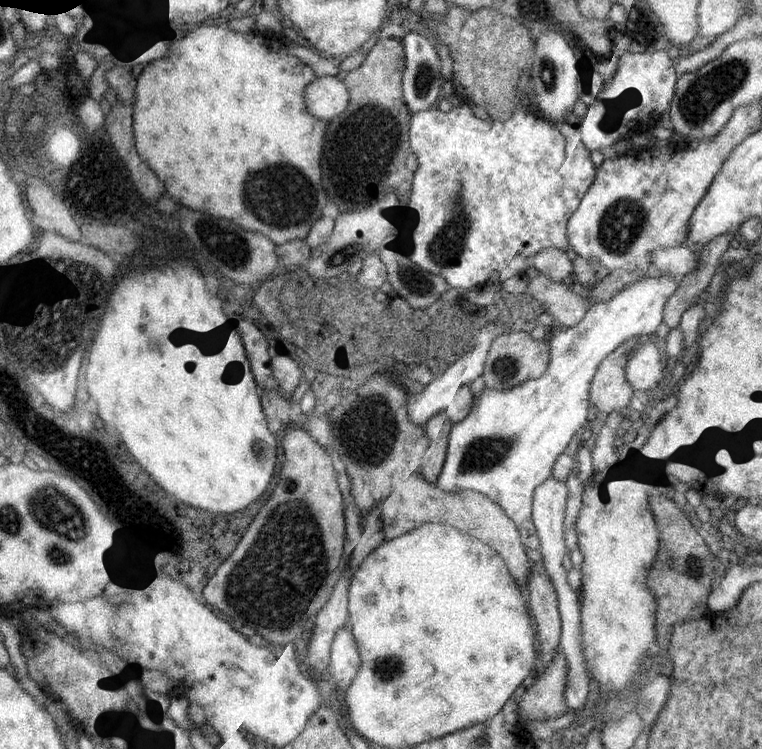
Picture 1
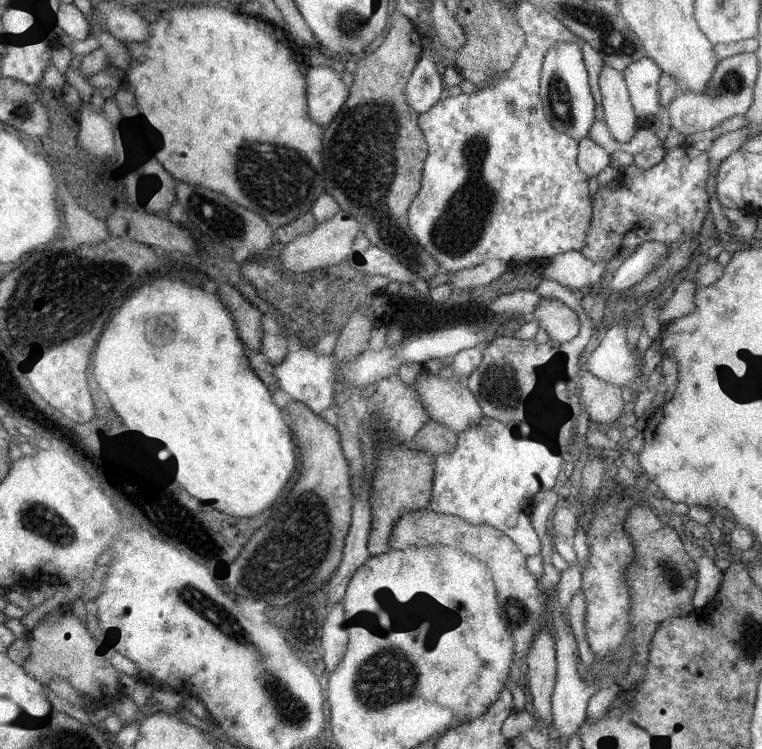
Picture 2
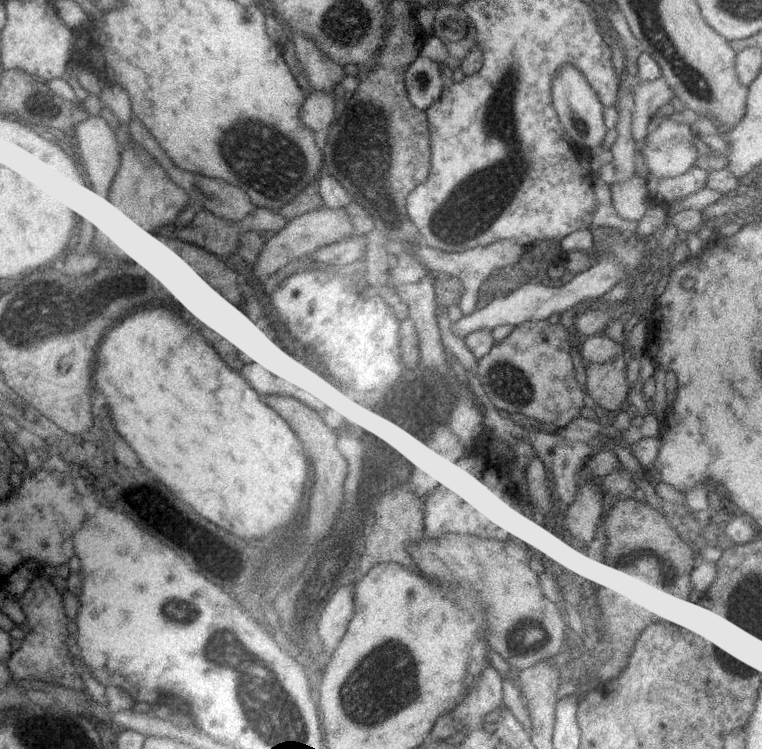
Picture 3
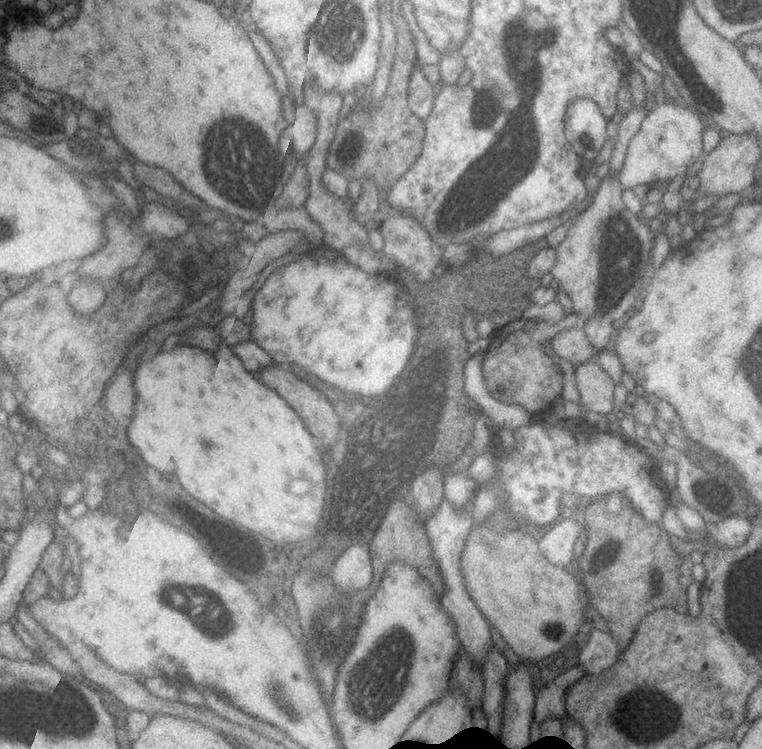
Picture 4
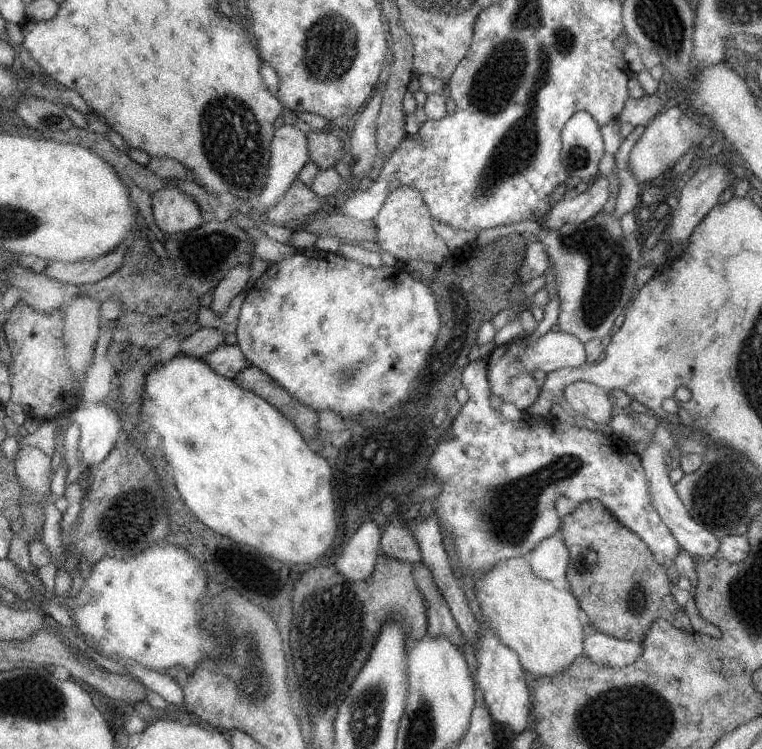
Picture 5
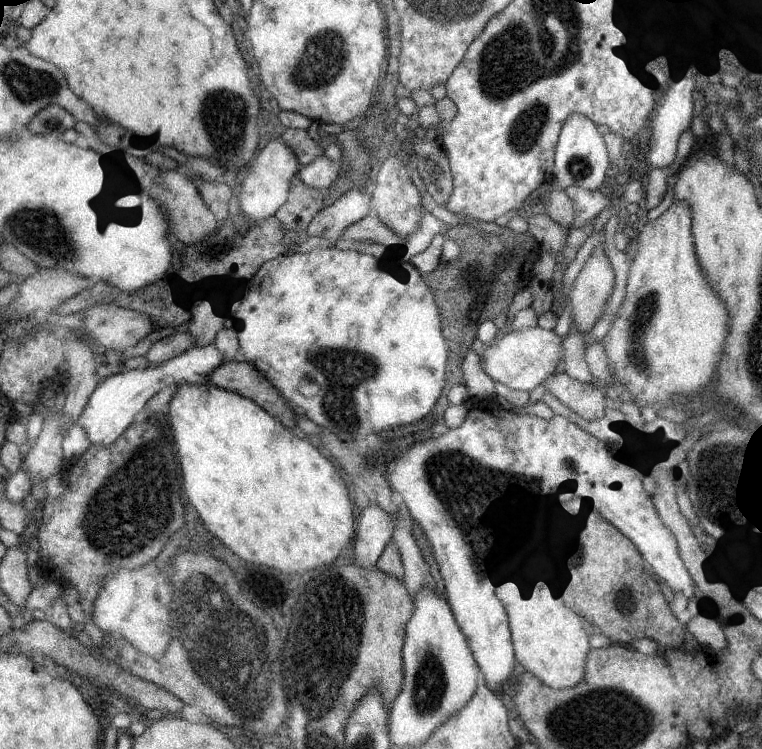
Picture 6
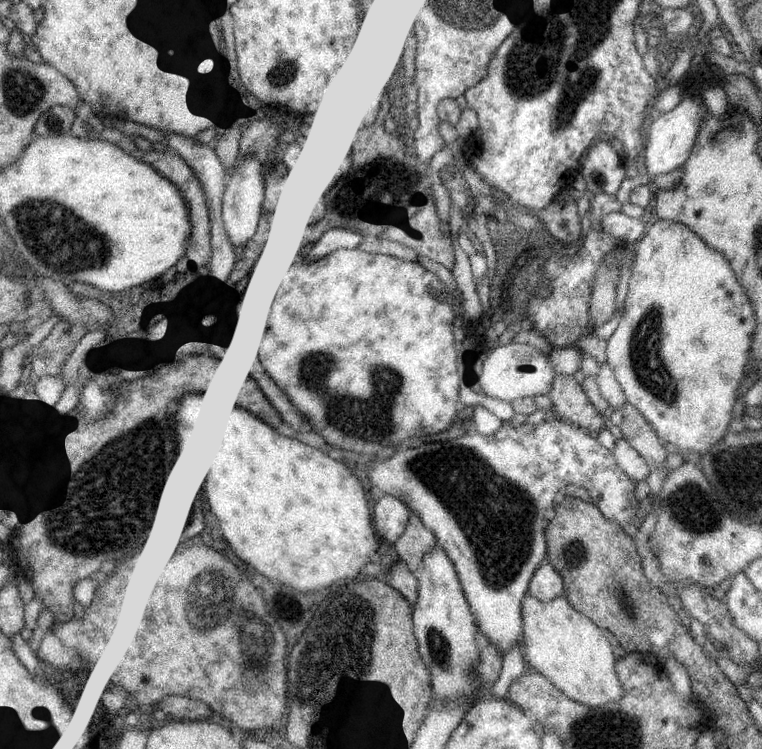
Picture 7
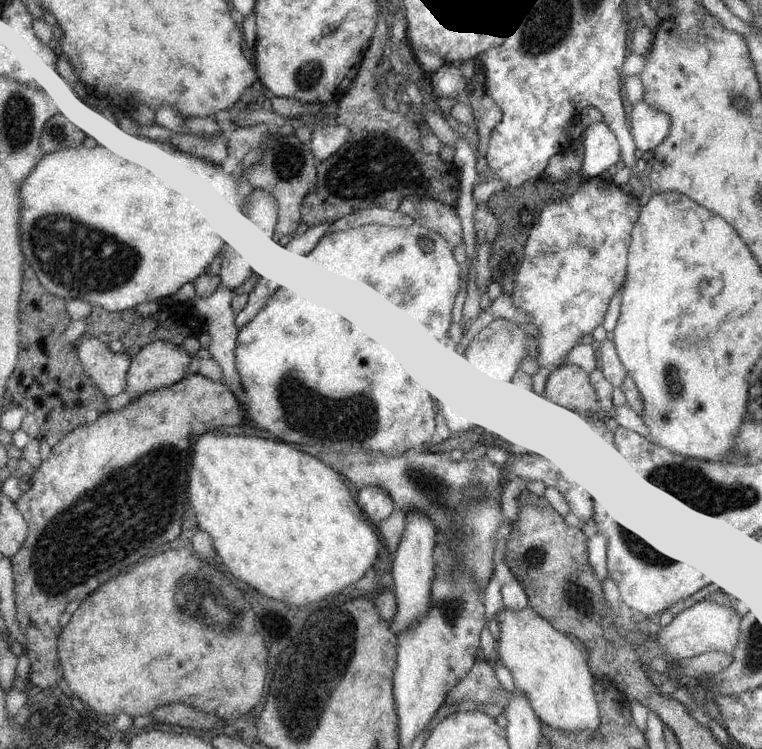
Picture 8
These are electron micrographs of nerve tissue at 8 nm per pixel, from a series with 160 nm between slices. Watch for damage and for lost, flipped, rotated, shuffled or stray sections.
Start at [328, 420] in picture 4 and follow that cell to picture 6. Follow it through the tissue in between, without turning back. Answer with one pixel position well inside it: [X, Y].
[240, 377]

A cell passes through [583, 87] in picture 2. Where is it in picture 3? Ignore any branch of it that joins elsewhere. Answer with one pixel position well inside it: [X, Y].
[579, 111]

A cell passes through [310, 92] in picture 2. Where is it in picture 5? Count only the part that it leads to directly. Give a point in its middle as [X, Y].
[289, 148]

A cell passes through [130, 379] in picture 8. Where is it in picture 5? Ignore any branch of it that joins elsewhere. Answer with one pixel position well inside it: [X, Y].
[236, 280]

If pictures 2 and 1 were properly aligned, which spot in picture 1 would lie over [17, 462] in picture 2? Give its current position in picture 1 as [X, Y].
[10, 474]

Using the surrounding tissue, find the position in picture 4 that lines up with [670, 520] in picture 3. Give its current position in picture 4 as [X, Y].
[669, 519]

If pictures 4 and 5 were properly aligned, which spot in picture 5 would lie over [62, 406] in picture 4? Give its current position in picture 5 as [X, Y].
[66, 397]

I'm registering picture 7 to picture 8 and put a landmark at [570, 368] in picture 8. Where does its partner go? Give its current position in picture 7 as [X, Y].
[566, 393]

